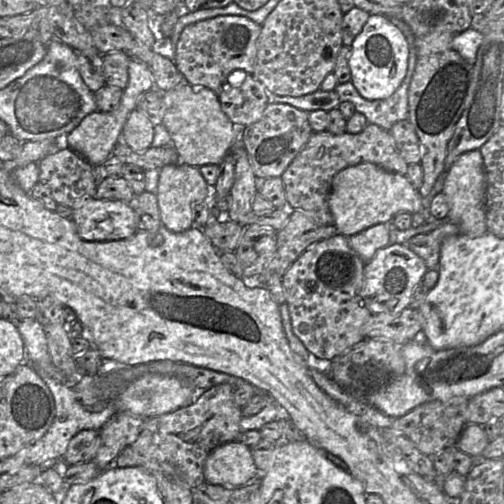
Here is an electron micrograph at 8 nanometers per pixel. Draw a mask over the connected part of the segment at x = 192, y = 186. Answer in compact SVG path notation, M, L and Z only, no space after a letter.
M179 162L161 168L156 190L161 224L174 233L180 233L191 228L195 209L210 199L211 188L197 167Z

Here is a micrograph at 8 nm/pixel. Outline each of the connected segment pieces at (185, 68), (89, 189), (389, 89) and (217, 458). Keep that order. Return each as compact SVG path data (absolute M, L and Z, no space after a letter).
M237 15L219 16L190 24L180 34L173 61L186 83L208 88L219 95L233 72L240 70L252 75L261 30L262 25Z
M69 148L49 154L39 161L39 183L51 192L57 204L72 209L95 196L94 166Z
M370 14L351 46L349 58L351 82L367 100L386 99L398 89L405 78L408 58L408 42L400 29L384 15Z
M240 441L216 447L204 463L205 483L227 487L244 486L259 475L251 449Z

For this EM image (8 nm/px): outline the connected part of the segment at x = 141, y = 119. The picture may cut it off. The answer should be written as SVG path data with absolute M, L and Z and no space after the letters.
M134 109L122 129L122 140L134 152L147 151L154 139L154 125L141 111Z

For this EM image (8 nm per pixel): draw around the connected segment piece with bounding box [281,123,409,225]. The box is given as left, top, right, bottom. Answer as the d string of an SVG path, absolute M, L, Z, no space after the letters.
M369 123L358 134L345 132L334 135L328 131L313 132L304 148L281 176L286 192L287 207L307 214L317 223L334 225L333 215L328 205L333 179L341 170L364 162L377 164L402 175L406 175L409 166L399 154L390 132L375 124Z

